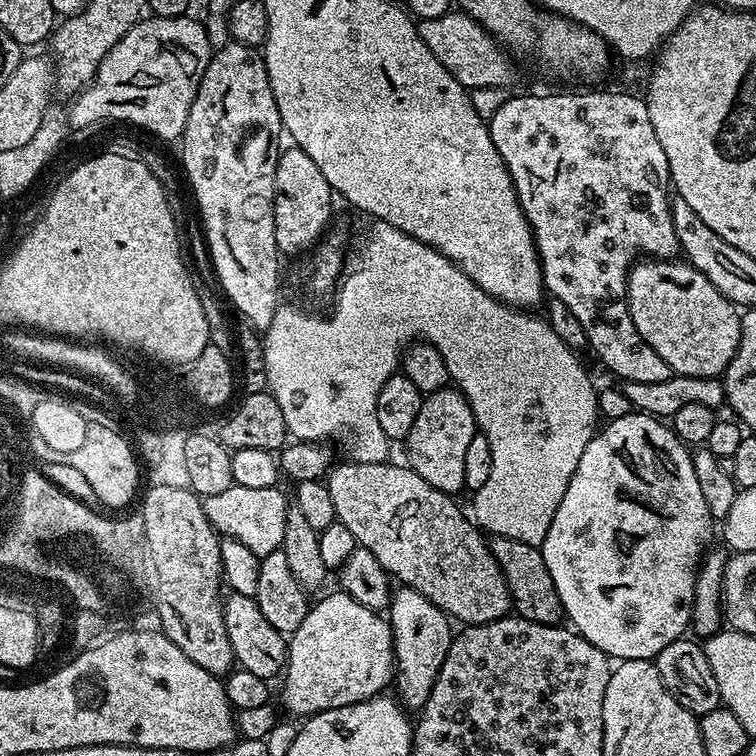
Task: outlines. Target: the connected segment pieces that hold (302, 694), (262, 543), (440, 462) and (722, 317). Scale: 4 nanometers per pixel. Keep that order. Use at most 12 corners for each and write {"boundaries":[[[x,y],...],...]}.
{"boundaries":[[[333,590],[290,634],[279,703],[299,718],[394,680],[392,625]],[[233,484],[203,497],[221,537],[262,558],[281,551],[279,487]],[[455,387],[427,393],[410,426],[407,467],[430,486],[464,488],[477,430]],[[680,258],[628,272],[628,309],[678,376],[723,377],[741,313]]]}

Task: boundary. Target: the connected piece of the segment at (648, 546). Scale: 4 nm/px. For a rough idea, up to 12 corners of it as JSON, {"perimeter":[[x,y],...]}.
{"perimeter":[[593,436],[539,549],[616,662],[689,631],[714,521],[689,445]]}

